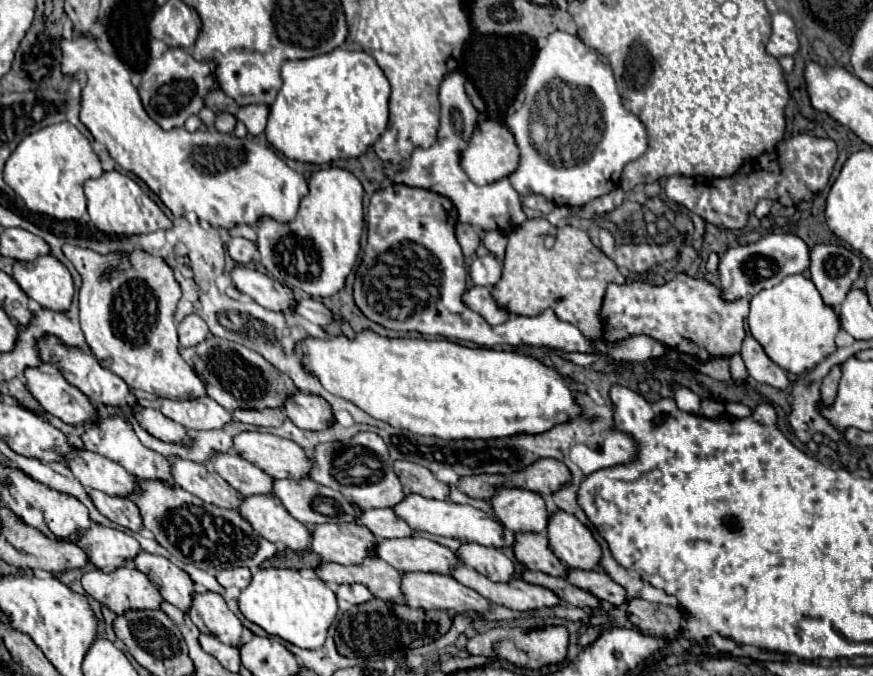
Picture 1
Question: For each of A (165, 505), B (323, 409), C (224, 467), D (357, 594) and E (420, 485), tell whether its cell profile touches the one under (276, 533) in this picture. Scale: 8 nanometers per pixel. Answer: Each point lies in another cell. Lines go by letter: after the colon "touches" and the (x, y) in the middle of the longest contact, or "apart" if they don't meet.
A: touches (256, 531)
B: apart
C: touches (255, 494)
D: apart
E: apart

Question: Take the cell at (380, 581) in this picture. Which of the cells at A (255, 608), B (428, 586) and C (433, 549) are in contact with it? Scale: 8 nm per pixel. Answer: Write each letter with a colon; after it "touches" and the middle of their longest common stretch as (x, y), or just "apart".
A: touches (320, 578)
B: touches (402, 588)
C: touches (388, 563)

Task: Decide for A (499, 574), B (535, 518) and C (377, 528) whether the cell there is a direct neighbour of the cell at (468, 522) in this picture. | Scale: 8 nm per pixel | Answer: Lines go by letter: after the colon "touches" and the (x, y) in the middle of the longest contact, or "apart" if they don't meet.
A: touches (482, 544)
B: touches (502, 523)
C: touches (405, 521)

